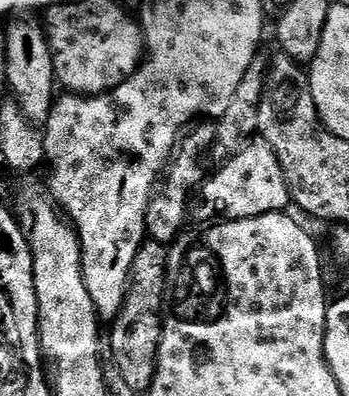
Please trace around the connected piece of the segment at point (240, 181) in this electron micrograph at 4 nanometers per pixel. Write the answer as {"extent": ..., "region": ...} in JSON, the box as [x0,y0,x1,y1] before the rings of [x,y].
{"extent":[189,136,291,226],"region":[[[255,136],[233,155],[219,172],[212,173],[199,186],[189,206],[190,217],[207,226],[216,222],[285,212],[291,204],[289,187],[283,178],[283,168],[279,166],[279,160],[275,158],[271,146],[267,146],[266,140]]]}

